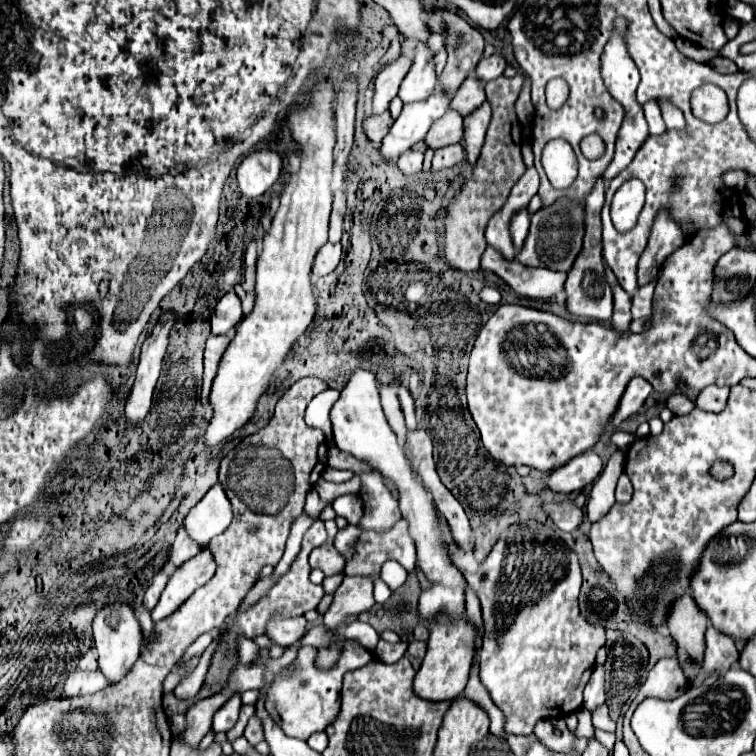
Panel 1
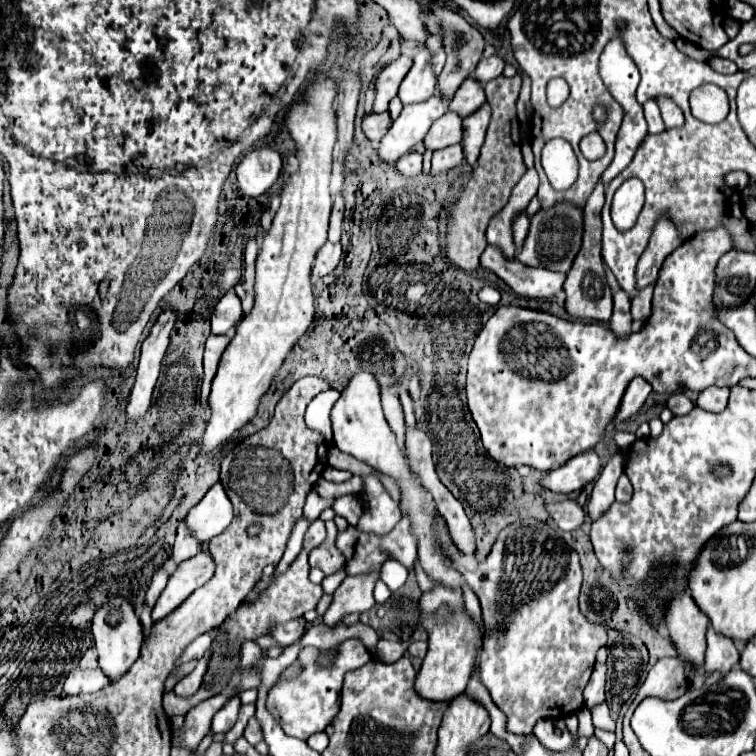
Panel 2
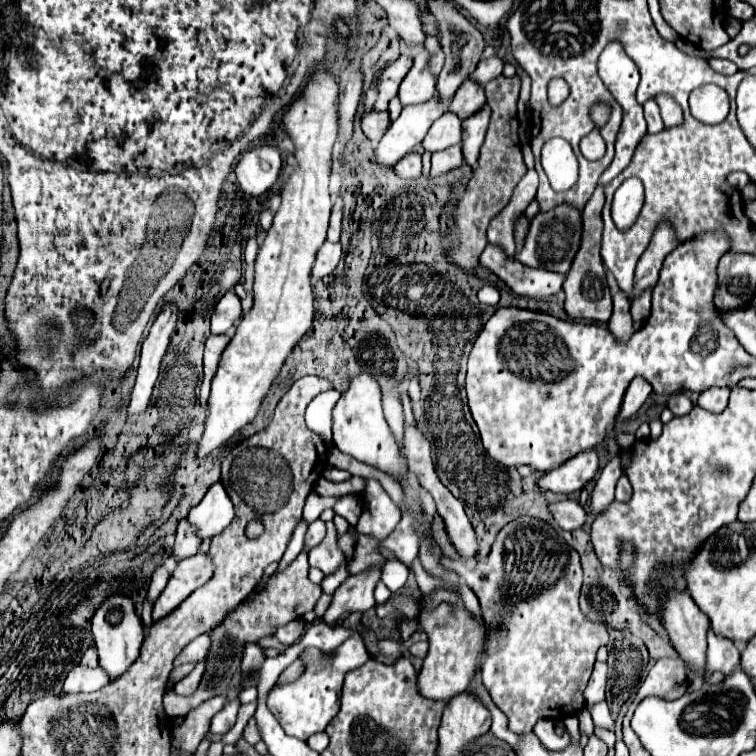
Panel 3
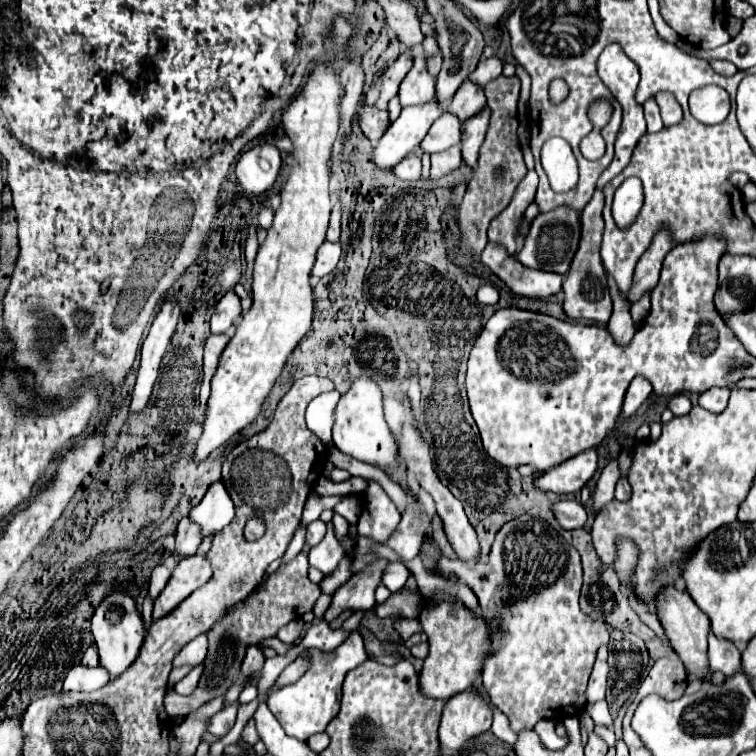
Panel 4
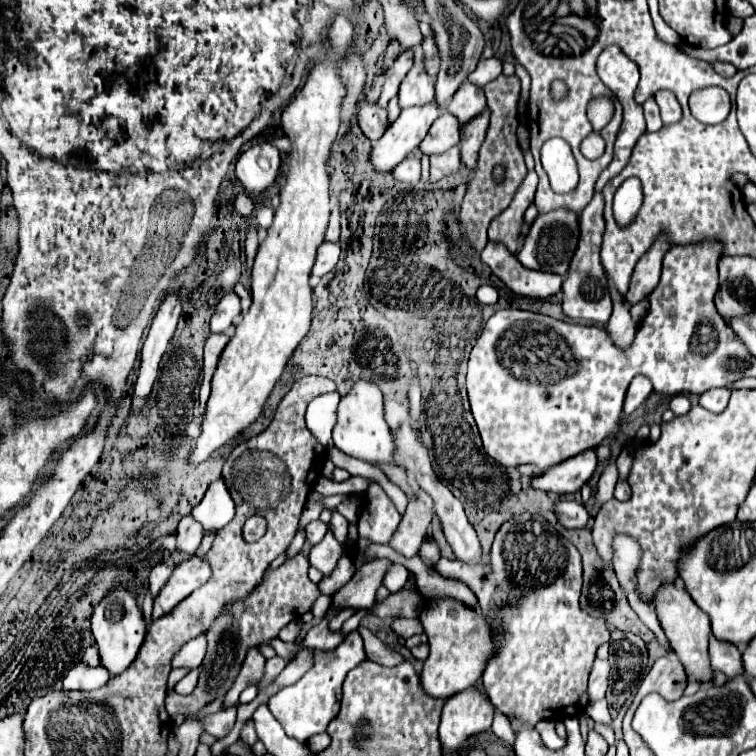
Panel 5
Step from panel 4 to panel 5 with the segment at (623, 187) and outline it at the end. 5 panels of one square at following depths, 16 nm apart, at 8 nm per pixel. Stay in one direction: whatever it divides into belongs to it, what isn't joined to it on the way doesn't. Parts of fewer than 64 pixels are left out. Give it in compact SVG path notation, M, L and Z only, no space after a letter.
M636 177L626 179L616 190L614 195L614 214L618 218L618 224L630 224L640 210L642 204L642 188L640 180Z

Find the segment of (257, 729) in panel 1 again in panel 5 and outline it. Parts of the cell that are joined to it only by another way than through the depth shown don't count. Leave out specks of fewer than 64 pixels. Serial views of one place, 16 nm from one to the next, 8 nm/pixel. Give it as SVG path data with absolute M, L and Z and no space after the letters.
M246 720L246 722L244 722L242 732L240 732L240 740L242 740L242 742L246 742L248 746L252 746L252 744L258 740L256 730L254 730L254 722L252 722L252 720Z

